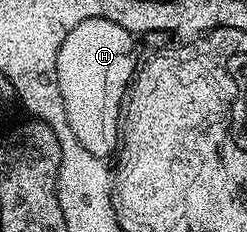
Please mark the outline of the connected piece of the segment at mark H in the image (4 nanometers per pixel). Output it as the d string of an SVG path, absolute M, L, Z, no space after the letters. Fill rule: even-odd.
M84 19L68 31L56 55L54 79L60 87L60 97L72 135L76 135L76 139L80 139L92 155L103 159L113 158L120 145L120 118L140 65L134 54L134 41L135 34L120 27L120 23L112 23L112 19Z

